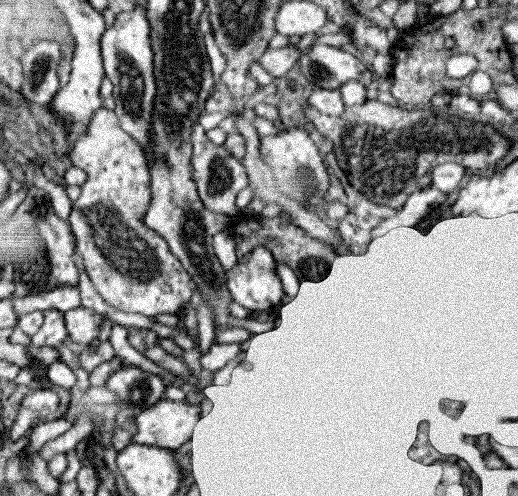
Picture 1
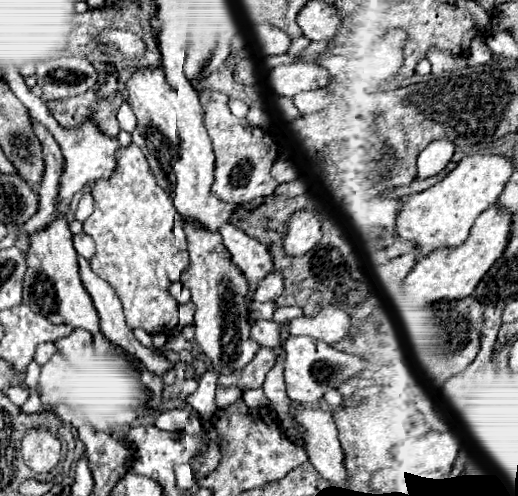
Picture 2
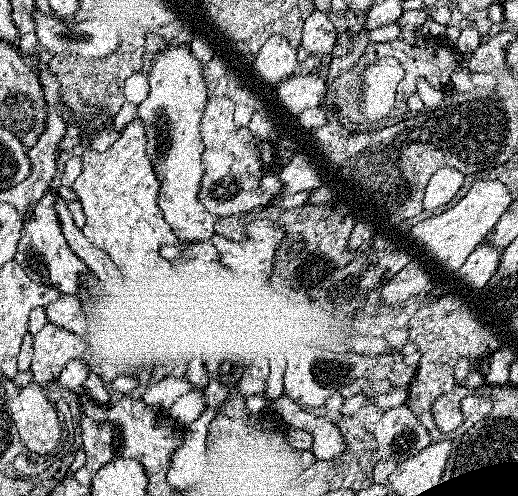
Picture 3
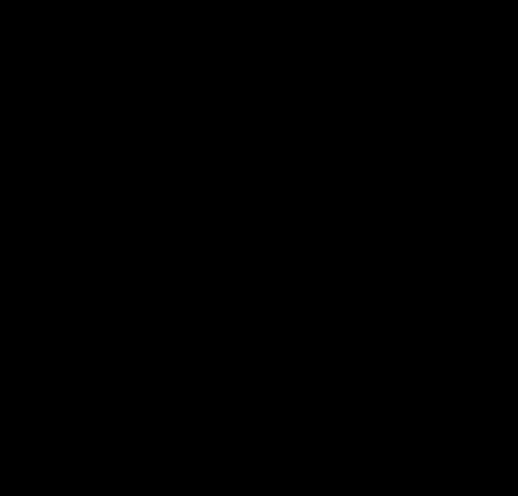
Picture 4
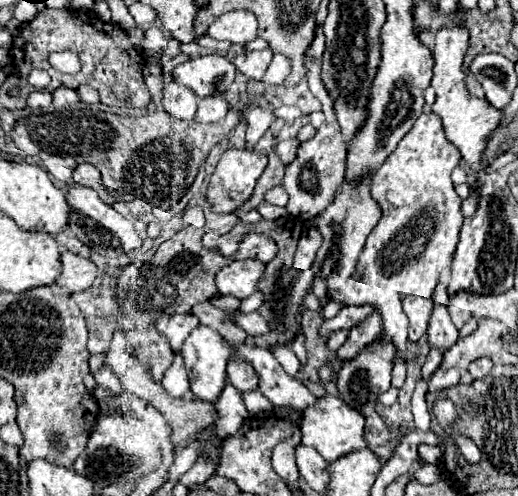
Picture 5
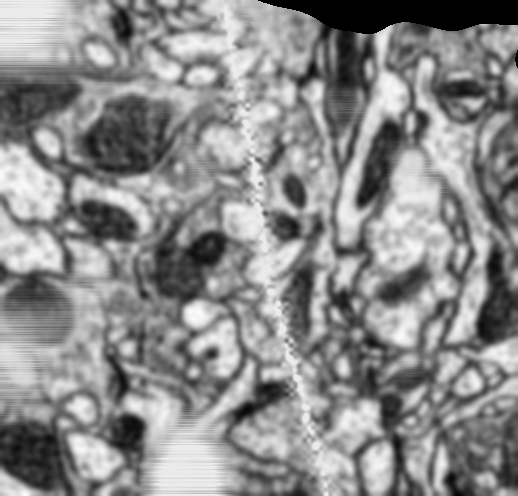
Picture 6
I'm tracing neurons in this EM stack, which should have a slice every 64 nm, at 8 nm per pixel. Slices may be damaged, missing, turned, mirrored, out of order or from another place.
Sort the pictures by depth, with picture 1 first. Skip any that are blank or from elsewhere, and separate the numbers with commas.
1, 5, 6, 2, 3

